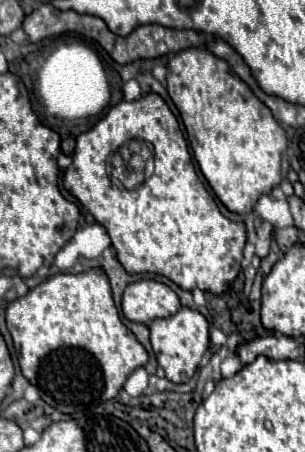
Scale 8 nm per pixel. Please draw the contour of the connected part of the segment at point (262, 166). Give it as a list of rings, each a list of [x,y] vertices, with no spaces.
[[[187,48],[179,52],[167,64],[167,92],[181,114],[189,144],[203,176],[227,210],[237,214],[251,212],[263,194],[269,194],[281,184],[281,152],[287,146],[285,130],[273,118],[271,110],[245,86],[245,82],[229,70],[227,62],[215,58],[207,48]]]

